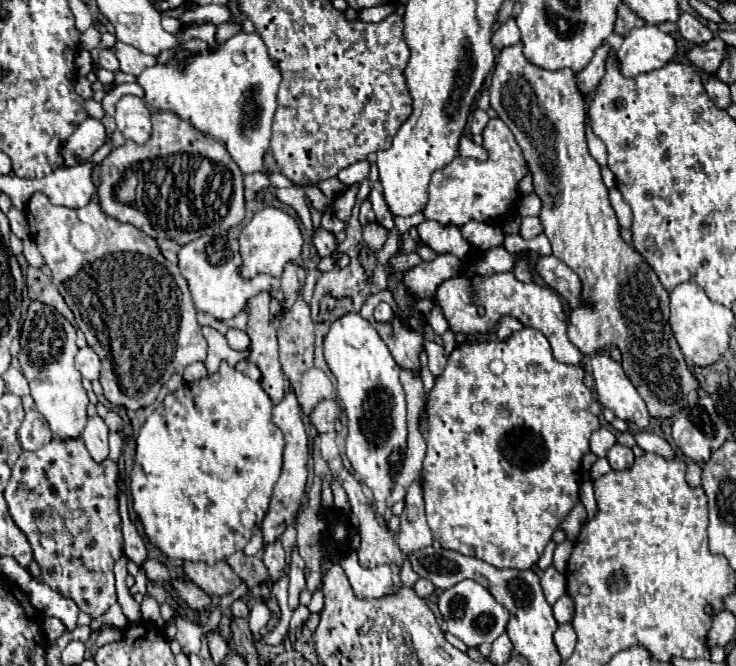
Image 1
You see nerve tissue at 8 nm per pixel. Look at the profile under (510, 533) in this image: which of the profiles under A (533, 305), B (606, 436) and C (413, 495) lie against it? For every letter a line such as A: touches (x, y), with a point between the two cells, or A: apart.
A: touches (551, 348)
B: touches (591, 436)
C: touches (424, 511)

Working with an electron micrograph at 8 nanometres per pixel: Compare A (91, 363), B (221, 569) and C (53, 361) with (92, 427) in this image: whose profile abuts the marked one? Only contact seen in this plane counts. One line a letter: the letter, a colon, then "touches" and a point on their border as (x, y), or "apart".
A: apart
B: apart
C: touches (85, 425)

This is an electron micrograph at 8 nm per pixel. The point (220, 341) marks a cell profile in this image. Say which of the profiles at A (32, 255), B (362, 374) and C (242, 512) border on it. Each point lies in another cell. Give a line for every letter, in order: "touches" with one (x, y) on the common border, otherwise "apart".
A: apart
B: apart
C: touches (219, 366)

